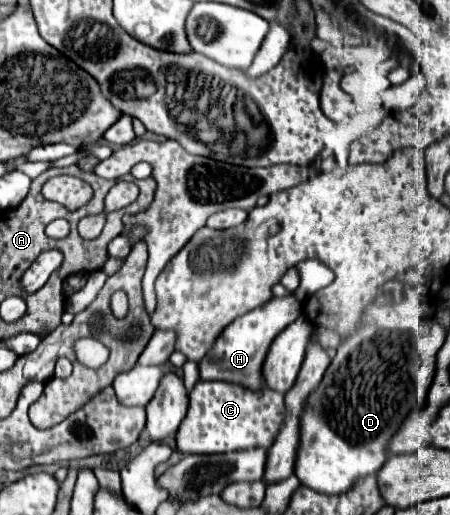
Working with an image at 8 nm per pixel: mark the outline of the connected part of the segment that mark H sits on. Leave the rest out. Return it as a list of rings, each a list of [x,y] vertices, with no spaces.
[[[284,296],[284,298],[274,298],[268,304],[240,316],[236,322],[230,322],[214,340],[208,354],[200,360],[198,364],[200,380],[224,380],[224,382],[242,384],[250,390],[260,390],[262,364],[272,340],[300,314],[302,314],[302,304],[296,300],[296,296]]]

